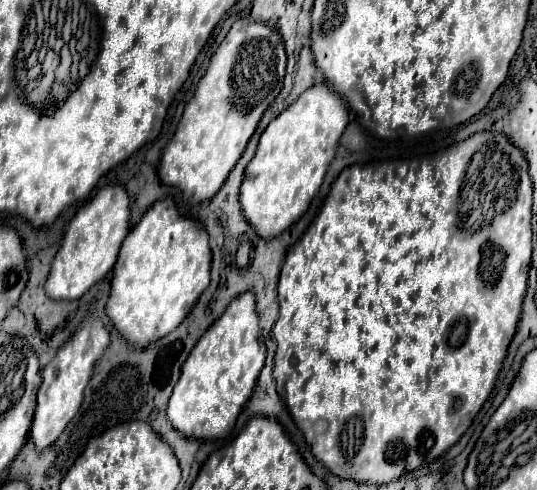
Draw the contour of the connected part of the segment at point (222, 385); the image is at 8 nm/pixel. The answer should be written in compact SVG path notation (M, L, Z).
M252 291L238 295L222 313L220 319L216 319L208 331L200 337L200 341L190 351L186 363L182 365L180 381L176 383L170 403L168 403L168 419L182 435L192 439L222 439L232 429L240 409L250 399L252 389L258 381L258 375L264 367L266 359L266 345L260 335L258 325L258 313L256 313L256 295Z

